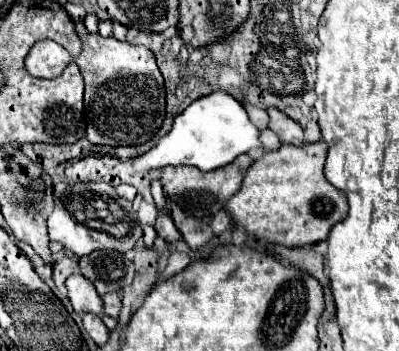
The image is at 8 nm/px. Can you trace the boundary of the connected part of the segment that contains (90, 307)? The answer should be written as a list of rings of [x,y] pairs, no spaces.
[[[73,273],[67,279],[67,289],[69,289],[69,299],[71,305],[77,313],[101,313],[103,311],[103,301],[91,281],[87,281],[81,273]]]

